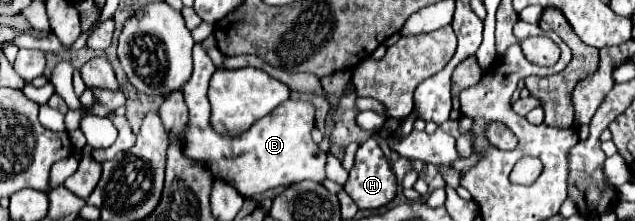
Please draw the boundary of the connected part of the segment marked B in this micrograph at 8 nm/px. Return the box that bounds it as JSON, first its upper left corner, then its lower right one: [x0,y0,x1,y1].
[180,35,326,197]

